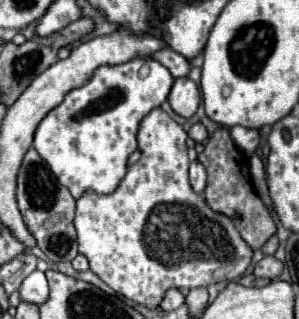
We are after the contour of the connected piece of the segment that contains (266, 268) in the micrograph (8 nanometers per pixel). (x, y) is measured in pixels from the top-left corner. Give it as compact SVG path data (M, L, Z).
M263 257L255 267L253 275L255 277L265 277L265 279L277 279L283 271L283 263L277 261L275 257Z

